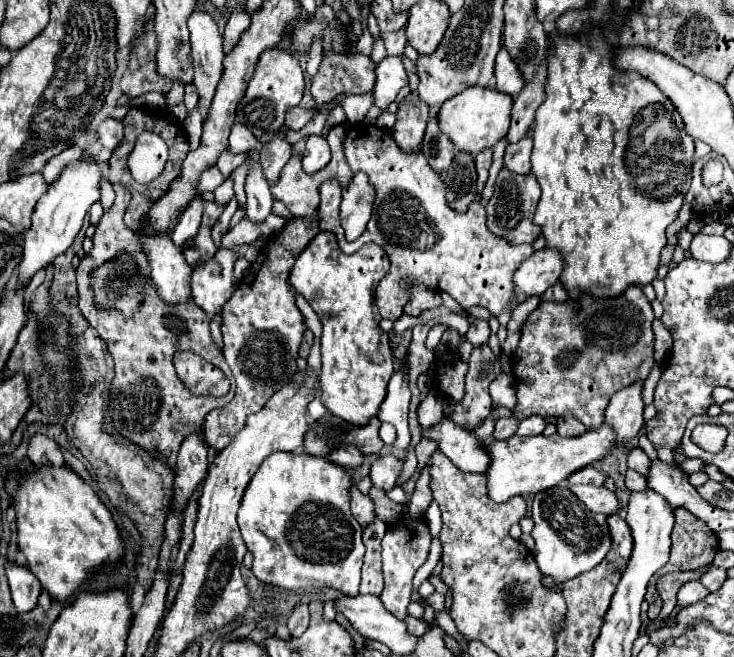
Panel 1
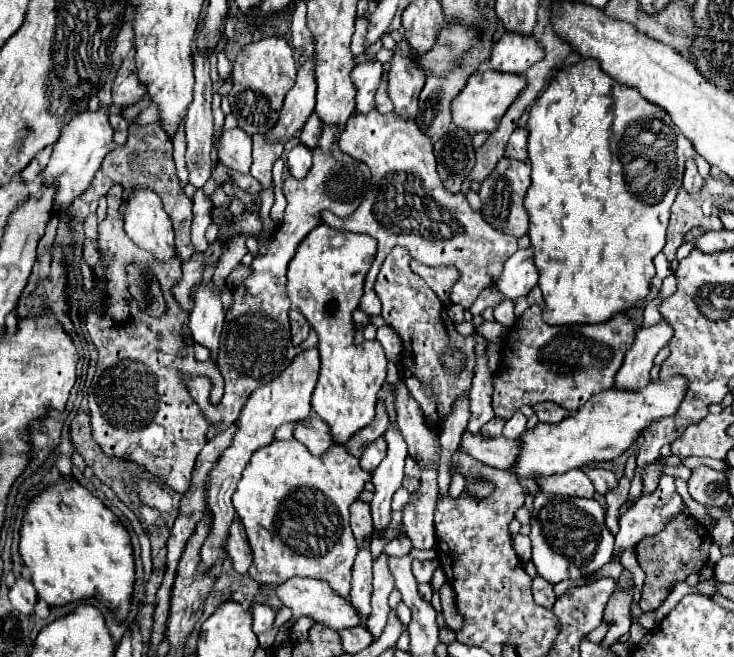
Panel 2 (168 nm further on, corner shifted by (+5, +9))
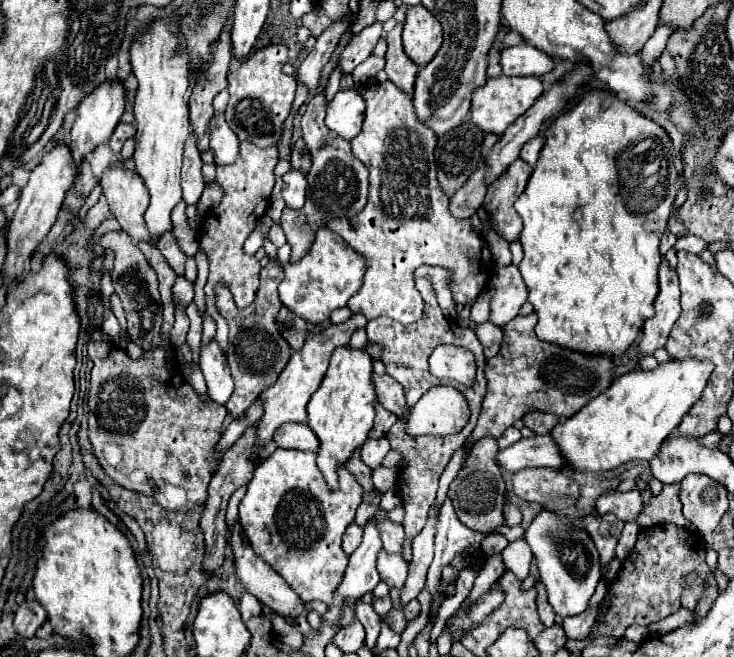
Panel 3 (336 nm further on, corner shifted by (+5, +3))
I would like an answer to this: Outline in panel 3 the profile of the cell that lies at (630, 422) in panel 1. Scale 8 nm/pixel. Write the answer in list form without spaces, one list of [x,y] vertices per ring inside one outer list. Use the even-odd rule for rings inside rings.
[[[662,258],[660,264],[660,294],[654,302],[654,316],[644,322],[642,328],[642,340],[638,342],[638,358],[652,356],[658,348],[662,348],[668,340],[668,334],[674,326],[674,322],[680,316],[680,288],[678,288],[678,276],[668,266],[668,260]]]

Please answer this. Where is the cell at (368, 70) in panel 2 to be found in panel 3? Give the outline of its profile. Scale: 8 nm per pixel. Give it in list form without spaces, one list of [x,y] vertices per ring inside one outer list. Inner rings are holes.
[[[356,86],[340,90],[328,104],[326,124],[342,138],[352,140],[362,130],[366,100]]]

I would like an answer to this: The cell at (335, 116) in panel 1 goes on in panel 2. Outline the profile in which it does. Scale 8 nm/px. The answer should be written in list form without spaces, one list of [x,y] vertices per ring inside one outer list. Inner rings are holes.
[[[316,114],[310,116],[310,118],[306,120],[306,124],[302,126],[302,130],[300,130],[300,144],[306,144],[306,148],[314,148],[316,142],[318,142],[320,130],[322,130],[322,126],[320,126],[318,116],[316,116]]]

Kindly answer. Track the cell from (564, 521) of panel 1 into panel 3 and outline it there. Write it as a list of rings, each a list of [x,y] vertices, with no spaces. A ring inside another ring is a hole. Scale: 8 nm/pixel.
[[[542,510],[526,530],[526,542],[536,558],[540,582],[546,586],[548,602],[558,616],[574,616],[586,610],[596,584],[602,578],[600,554],[590,534],[570,522],[566,516],[550,510]]]

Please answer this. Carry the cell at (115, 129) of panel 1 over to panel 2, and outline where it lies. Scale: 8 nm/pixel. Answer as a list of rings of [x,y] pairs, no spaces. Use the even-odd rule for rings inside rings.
[[[110,114],[110,124],[112,124],[112,128],[114,128],[114,144],[122,146],[122,144],[126,142],[130,122],[128,122],[122,114]]]

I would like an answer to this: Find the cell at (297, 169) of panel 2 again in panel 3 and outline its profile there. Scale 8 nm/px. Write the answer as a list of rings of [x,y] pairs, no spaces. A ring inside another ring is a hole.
[[[290,170],[282,176],[284,188],[282,196],[286,200],[288,208],[300,208],[304,206],[304,196],[306,196],[306,176],[302,170]]]

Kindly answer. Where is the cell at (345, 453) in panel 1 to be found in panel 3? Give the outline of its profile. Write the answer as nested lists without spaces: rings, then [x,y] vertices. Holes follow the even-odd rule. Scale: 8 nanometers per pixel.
[[[286,424],[276,430],[276,444],[280,448],[292,448],[292,450],[310,450],[316,452],[320,442],[316,434],[310,430],[308,424]]]

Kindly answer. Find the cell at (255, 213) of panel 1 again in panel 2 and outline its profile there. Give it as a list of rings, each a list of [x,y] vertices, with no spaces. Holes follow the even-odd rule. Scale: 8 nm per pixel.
[[[240,128],[226,130],[218,144],[218,160],[232,170],[248,172],[252,164],[252,140]]]

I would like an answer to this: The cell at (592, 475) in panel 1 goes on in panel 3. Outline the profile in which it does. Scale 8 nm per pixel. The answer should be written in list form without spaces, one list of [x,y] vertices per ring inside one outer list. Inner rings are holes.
[[[606,490],[596,500],[596,512],[600,512],[600,514],[612,512],[622,522],[636,520],[636,516],[640,514],[640,510],[642,510],[642,498],[640,498],[640,492],[638,490],[630,490],[630,492]]]

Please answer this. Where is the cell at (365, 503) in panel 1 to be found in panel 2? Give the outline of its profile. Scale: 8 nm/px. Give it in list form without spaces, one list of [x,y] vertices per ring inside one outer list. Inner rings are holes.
[[[356,500],[350,506],[350,526],[356,542],[360,544],[372,532],[372,518],[370,518],[370,504]]]

